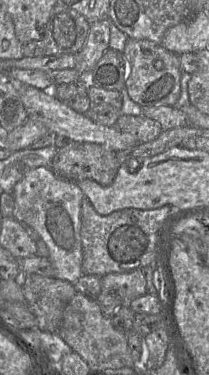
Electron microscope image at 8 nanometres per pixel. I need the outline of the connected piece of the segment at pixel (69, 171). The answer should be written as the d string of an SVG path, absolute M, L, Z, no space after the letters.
M76 141L58 148L49 165L62 178L74 182L91 179L102 186L112 183L119 166L114 151L99 144Z

